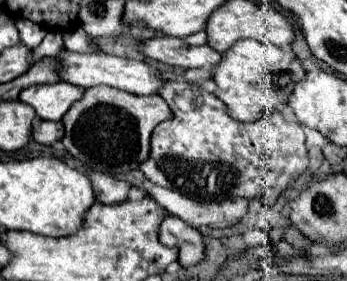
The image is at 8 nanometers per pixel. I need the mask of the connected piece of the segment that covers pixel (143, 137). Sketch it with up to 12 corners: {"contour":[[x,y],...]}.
{"contour":[[90,87],[64,115],[66,151],[122,175],[148,159],[172,109]]}

